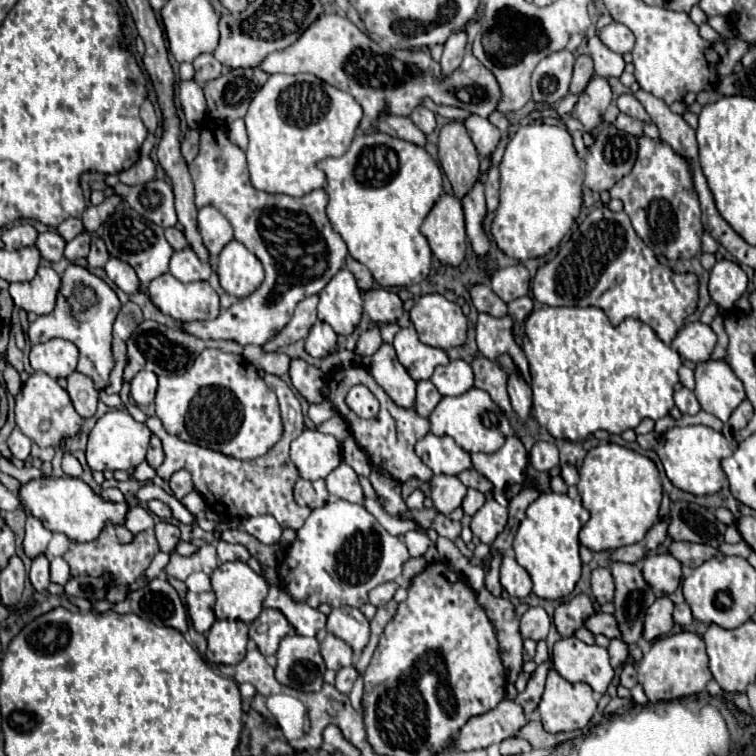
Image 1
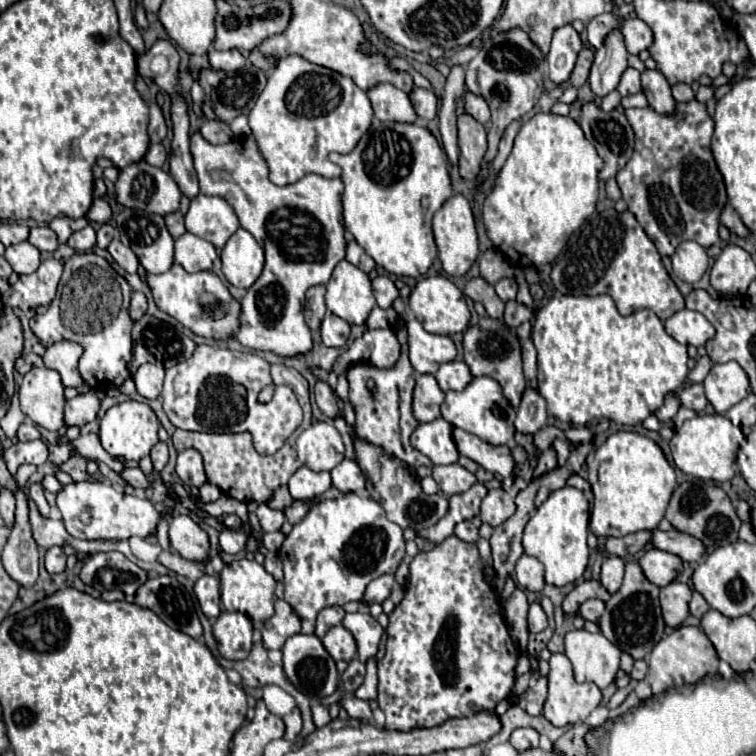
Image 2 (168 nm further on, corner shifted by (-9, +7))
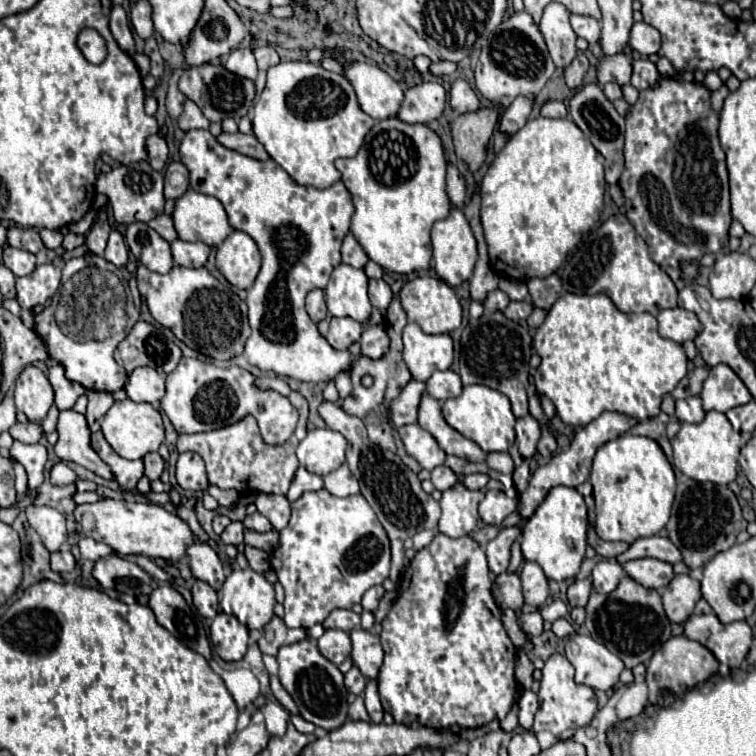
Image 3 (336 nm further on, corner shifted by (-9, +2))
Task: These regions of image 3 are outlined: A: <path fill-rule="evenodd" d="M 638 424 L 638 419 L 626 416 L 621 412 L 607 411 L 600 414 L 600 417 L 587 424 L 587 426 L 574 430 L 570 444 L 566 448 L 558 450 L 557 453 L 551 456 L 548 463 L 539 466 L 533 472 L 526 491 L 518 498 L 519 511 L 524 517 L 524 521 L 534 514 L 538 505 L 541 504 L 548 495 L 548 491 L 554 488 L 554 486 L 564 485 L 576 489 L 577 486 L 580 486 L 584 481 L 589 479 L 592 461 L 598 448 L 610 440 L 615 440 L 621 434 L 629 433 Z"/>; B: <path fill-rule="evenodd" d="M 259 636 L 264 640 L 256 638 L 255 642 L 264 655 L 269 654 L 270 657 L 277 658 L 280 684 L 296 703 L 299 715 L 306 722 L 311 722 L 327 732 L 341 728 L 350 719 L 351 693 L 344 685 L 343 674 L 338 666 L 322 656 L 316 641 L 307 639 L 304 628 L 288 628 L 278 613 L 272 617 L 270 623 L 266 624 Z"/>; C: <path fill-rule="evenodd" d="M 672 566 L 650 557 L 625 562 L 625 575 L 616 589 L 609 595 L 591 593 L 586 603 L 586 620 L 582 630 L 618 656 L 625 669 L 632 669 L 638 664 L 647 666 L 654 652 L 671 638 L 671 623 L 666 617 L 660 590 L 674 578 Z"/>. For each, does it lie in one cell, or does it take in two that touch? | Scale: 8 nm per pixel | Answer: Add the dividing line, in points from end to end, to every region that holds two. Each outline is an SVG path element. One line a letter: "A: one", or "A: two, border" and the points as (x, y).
A: one
B: two, border (306, 639), (283, 645), (275, 656)
C: two, border (625, 575), (629, 575), (641, 585), (659, 590)

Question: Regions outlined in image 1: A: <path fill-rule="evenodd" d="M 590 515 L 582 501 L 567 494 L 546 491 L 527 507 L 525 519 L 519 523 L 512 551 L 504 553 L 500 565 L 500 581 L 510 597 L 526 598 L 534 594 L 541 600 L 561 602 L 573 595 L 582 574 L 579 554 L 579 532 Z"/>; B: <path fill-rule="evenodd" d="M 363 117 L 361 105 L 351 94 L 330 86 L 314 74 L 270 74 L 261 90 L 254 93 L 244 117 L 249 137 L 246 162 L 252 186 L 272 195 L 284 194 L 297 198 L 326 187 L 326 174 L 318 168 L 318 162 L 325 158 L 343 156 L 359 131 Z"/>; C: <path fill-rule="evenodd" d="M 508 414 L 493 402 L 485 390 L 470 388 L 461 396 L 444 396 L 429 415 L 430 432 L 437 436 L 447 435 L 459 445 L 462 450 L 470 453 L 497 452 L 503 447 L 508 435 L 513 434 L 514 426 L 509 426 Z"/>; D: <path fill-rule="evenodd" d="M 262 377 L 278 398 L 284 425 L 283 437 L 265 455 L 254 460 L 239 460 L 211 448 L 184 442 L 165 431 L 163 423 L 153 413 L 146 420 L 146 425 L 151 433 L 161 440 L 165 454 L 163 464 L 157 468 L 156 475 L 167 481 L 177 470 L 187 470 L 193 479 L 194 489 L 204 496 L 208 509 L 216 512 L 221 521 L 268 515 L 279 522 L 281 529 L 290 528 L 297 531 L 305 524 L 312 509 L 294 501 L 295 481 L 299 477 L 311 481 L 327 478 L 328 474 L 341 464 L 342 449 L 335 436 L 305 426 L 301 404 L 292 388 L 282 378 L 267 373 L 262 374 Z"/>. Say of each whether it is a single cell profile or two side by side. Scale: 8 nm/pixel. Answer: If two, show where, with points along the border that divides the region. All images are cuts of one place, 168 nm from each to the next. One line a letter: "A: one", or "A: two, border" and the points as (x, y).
A: two, border (512, 551), (514, 559), (530, 577), (532, 592)
B: one
C: one
D: two, border (306, 427), (289, 445), (288, 458), (296, 467), (300, 476)

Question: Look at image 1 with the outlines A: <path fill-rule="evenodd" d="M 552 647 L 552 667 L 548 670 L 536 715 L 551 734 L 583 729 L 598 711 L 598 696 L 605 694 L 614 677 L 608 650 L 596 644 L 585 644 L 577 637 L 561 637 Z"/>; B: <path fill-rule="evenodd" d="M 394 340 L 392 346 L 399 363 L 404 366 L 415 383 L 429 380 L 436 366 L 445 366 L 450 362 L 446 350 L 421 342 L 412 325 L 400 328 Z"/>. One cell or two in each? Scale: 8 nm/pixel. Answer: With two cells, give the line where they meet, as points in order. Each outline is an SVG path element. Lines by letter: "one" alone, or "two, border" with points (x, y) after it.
A: two, border (551, 667), (573, 683), (577, 681), (586, 683), (597, 696)
B: one

